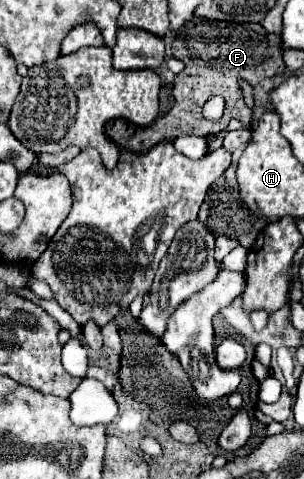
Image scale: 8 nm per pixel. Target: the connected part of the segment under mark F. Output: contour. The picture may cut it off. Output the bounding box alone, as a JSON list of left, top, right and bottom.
[106,17,286,153]

